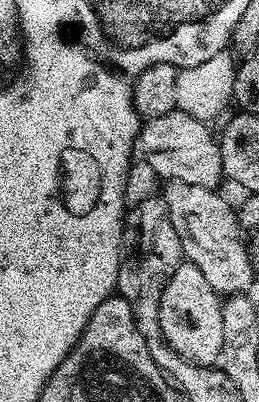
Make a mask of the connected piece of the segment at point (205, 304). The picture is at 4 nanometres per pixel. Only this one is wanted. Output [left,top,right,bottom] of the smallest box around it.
[158,263,222,365]

